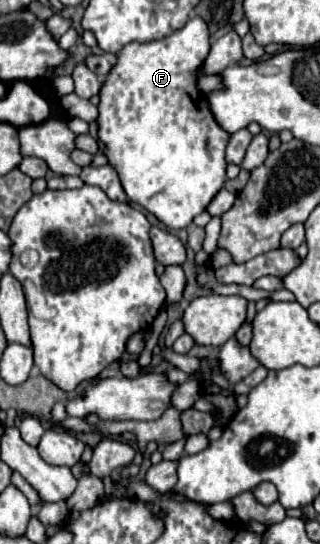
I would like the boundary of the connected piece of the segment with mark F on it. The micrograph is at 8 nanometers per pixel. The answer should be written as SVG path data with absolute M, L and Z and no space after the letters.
M199 16L189 18L189 22L187 22L181 30L175 30L171 36L167 36L167 38L163 38L163 40L145 42L145 44L133 42L133 44L123 46L123 48L117 52L117 62L113 64L109 76L105 78L105 82L103 82L101 90L99 90L99 106L97 106L97 108L99 108L99 118L97 118L99 132L97 132L97 134L99 134L99 140L103 142L103 146L105 146L105 156L107 156L109 164L113 164L113 168L117 168L117 176L119 176L119 180L121 180L121 184L123 184L123 190L127 192L129 200L131 200L131 202L137 202L137 204L143 206L143 208L147 208L151 214L155 214L155 216L157 216L167 228L171 228L171 230L179 230L179 228L189 226L189 224L193 222L193 218L207 208L207 204L211 202L211 198L213 198L213 196L223 188L223 184L225 184L225 168L227 168L225 148L227 148L227 142L229 142L229 136L231 136L231 134L217 124L217 120L215 120L215 116L213 116L213 112L211 112L211 108L209 108L207 98L205 98L205 96L199 92L199 88L197 88L199 68L203 66L205 56L209 54L209 48L211 48L211 42L209 42L207 24L205 24Z

